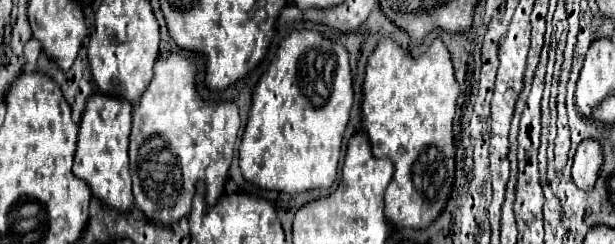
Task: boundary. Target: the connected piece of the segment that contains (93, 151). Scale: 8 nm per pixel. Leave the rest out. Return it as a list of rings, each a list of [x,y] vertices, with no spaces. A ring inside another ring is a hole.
[[[92,94],[86,104],[86,112],[80,122],[78,148],[74,156],[74,174],[84,180],[92,194],[118,212],[128,212],[134,204],[132,178],[128,168],[128,136],[132,122],[132,104],[126,100],[110,98],[104,94]]]

